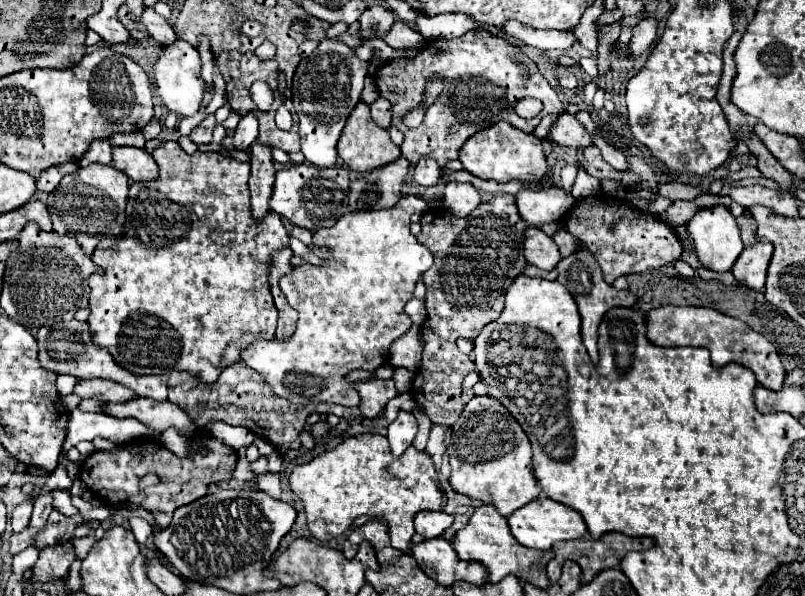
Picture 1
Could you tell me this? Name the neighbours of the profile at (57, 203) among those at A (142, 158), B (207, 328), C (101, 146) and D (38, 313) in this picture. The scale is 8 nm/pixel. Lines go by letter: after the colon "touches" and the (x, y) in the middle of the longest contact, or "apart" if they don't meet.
A: touches (122, 172)
B: touches (125, 213)
C: touches (95, 162)
D: touches (74, 240)

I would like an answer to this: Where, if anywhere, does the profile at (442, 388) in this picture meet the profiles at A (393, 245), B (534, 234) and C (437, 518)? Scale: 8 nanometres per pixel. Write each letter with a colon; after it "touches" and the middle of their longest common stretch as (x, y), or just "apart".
A: touches (430, 252)
B: touches (523, 246)
C: apart

